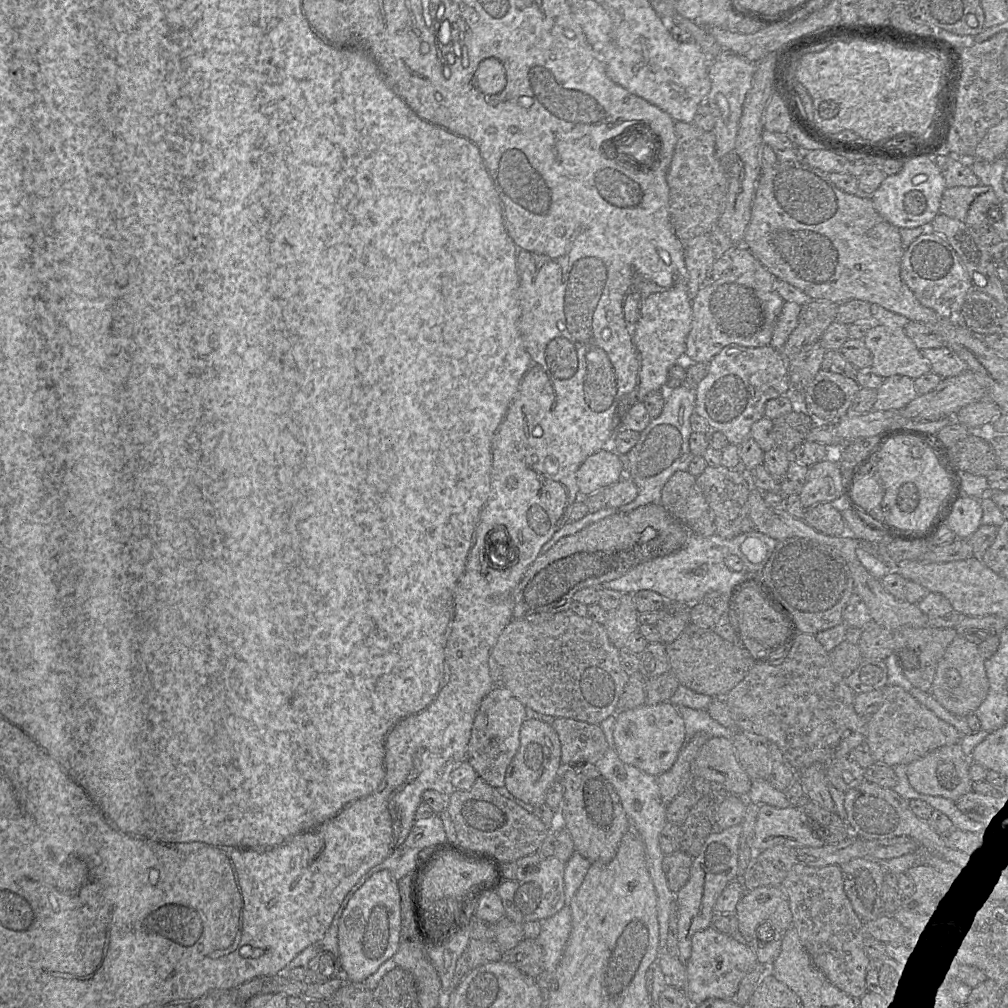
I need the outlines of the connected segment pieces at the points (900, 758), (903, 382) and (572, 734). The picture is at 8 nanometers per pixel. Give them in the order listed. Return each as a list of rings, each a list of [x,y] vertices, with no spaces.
[[[887,685],[882,690],[883,706],[868,718],[865,740],[876,763],[892,768],[907,766],[940,747],[961,743],[963,735],[955,727],[940,719],[902,687]]]
[[[892,375],[884,378],[876,390],[877,397],[873,410],[900,410],[905,407],[918,396],[914,380],[905,375]]]
[[[556,718],[551,726],[560,740],[563,767],[586,763],[595,765],[609,749],[605,735],[597,724]]]

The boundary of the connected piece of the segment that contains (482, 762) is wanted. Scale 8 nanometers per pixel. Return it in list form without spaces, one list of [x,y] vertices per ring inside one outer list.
[[[494,687],[484,697],[475,716],[466,761],[478,777],[494,788],[505,785],[505,773],[520,745],[520,729],[526,720],[525,706],[504,687]]]

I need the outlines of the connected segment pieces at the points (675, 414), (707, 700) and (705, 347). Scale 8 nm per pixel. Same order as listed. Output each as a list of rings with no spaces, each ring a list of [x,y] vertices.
[[[683,384],[666,391],[666,401],[661,414],[650,420],[640,432],[640,437],[633,448],[625,455],[625,476],[638,488],[637,497],[620,507],[605,507],[594,513],[588,513],[576,522],[567,522],[541,548],[541,553],[548,551],[559,539],[574,534],[587,525],[619,512],[629,512],[648,503],[660,504],[661,491],[667,480],[677,471],[687,471],[693,454],[689,448],[692,433],[690,416],[695,412],[695,391]]]
[[[679,685],[670,699],[682,717],[685,725],[686,743],[697,733],[706,733],[710,738],[732,739],[736,730],[730,730],[715,721],[706,711],[713,698],[699,694]]]
[[[735,245],[717,259],[692,301],[691,330],[686,339],[685,353],[694,362],[709,363],[724,347],[737,344],[743,347],[770,345],[776,320],[784,300],[774,288],[776,277],[770,273],[745,245]]]

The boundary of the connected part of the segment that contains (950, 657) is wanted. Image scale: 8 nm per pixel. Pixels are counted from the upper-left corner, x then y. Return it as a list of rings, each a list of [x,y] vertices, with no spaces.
[[[958,635],[937,665],[931,694],[945,709],[957,716],[974,714],[989,691],[984,662],[978,645]]]

